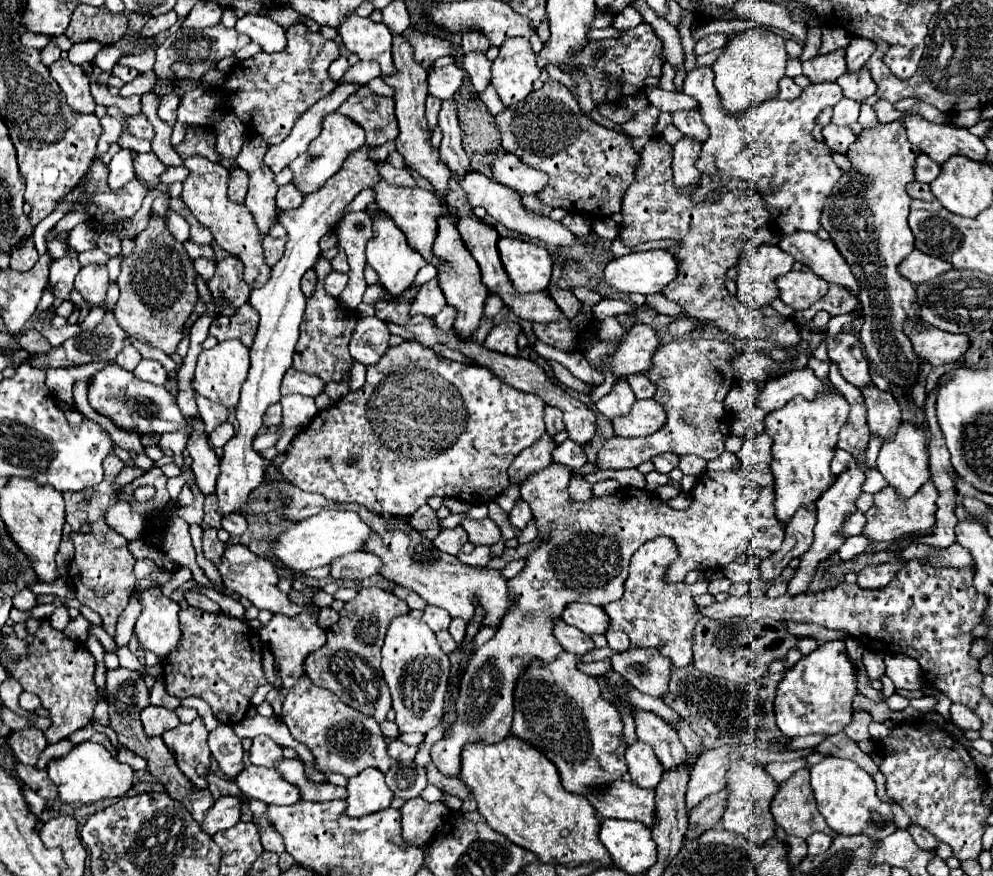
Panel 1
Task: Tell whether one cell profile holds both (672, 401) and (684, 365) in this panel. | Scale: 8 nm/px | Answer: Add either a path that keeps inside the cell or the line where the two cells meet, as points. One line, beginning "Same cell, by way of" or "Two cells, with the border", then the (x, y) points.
Same cell, by way of (680, 384)

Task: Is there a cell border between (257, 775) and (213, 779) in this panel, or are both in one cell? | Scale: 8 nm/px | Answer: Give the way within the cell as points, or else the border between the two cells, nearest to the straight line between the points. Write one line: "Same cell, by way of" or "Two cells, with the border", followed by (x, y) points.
Two cells, with the border (233, 780), (237, 784), (237, 789), (240, 789), (240, 792), (245, 797)

